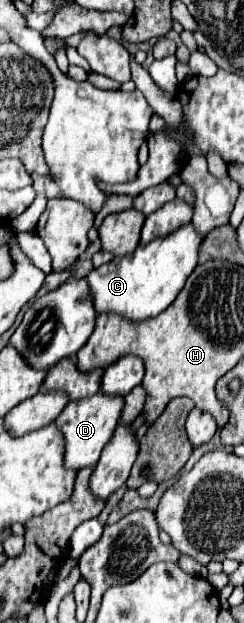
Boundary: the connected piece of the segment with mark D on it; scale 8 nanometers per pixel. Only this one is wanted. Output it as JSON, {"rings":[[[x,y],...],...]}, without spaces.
{"rings":[[[97,393],[89,399],[71,401],[63,409],[63,413],[57,417],[57,427],[65,435],[65,449],[67,449],[65,451],[65,467],[71,467],[71,469],[95,467],[103,447],[113,437],[115,425],[121,417],[123,403],[125,403],[123,397],[111,397],[111,395],[105,395],[105,393]]]}

